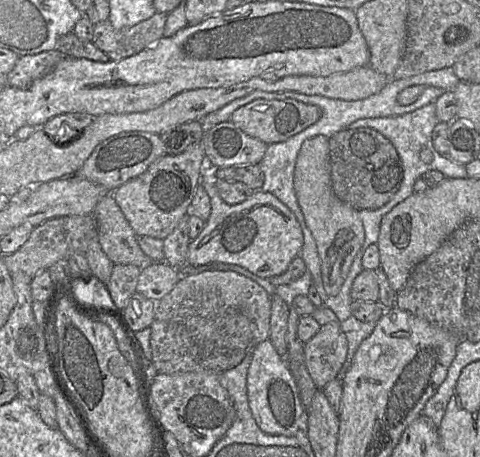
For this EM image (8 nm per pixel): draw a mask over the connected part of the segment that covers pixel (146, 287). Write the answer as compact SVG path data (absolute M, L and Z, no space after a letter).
M165 261L148 263L141 268L136 292L156 302L168 294L179 280L179 271Z

